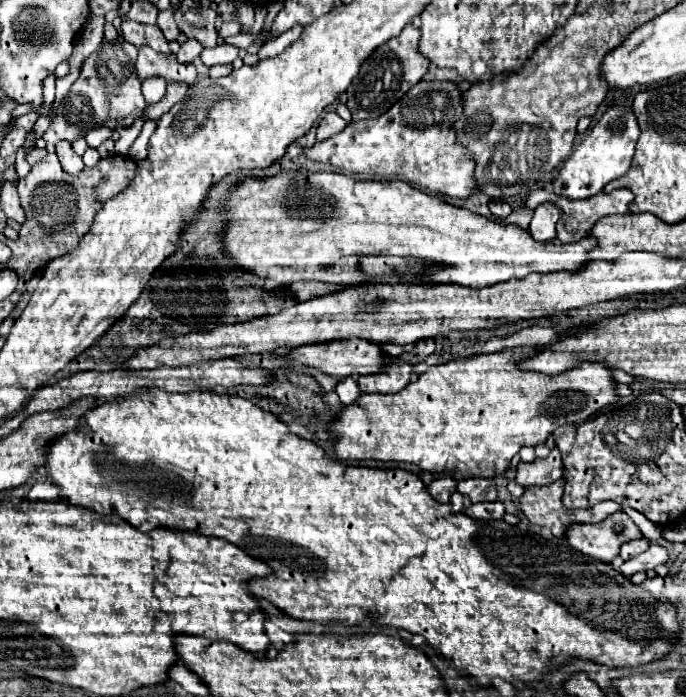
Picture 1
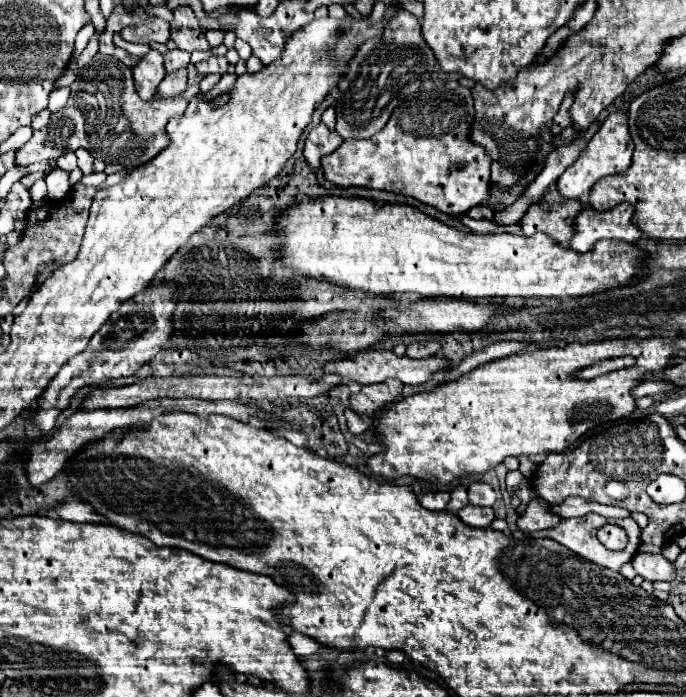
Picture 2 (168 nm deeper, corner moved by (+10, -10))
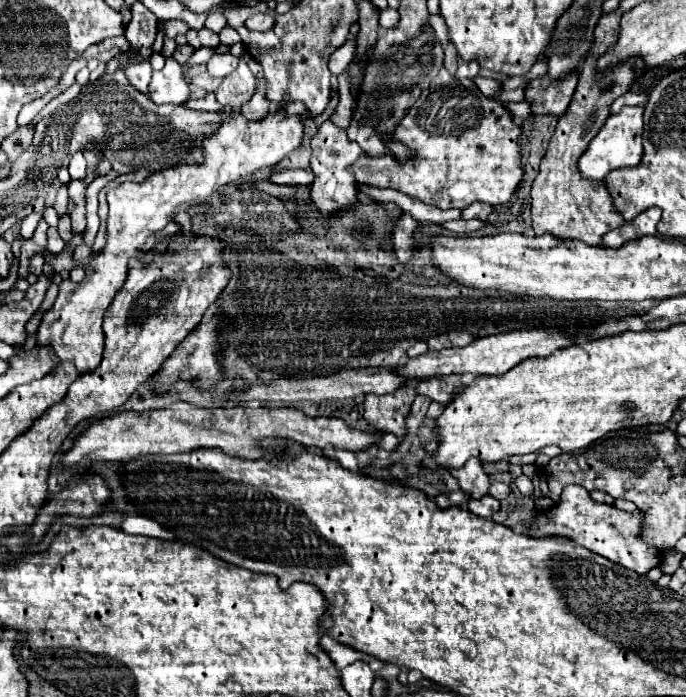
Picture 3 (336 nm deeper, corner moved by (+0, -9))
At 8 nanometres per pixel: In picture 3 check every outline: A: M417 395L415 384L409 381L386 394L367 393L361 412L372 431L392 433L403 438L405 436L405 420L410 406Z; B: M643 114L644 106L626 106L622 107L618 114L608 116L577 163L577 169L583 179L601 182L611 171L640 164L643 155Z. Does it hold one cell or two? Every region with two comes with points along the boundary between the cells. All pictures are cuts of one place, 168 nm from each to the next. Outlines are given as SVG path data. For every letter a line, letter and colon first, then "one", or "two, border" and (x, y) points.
A: one
B: one

